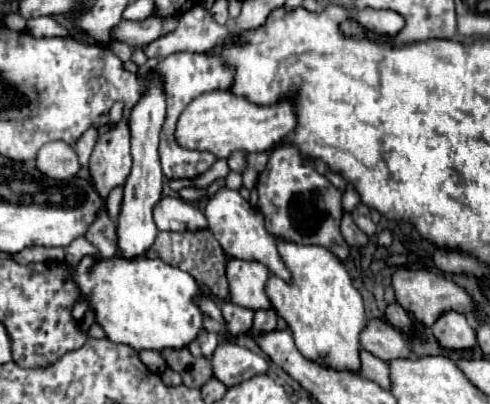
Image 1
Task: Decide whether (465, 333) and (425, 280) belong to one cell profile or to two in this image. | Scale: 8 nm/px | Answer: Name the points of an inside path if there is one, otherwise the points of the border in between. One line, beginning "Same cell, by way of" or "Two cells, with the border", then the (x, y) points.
Two cells, with the border (431, 328), (444, 313), (455, 311), (456, 313), (466, 315)

